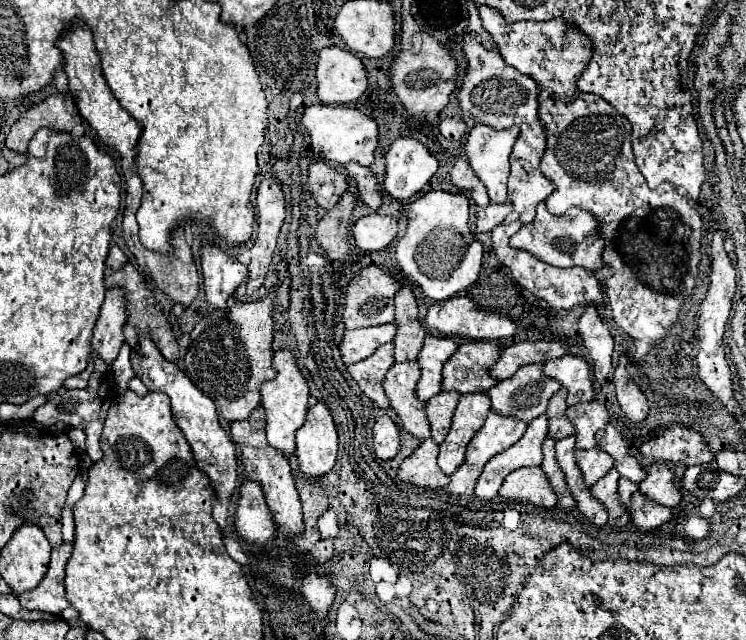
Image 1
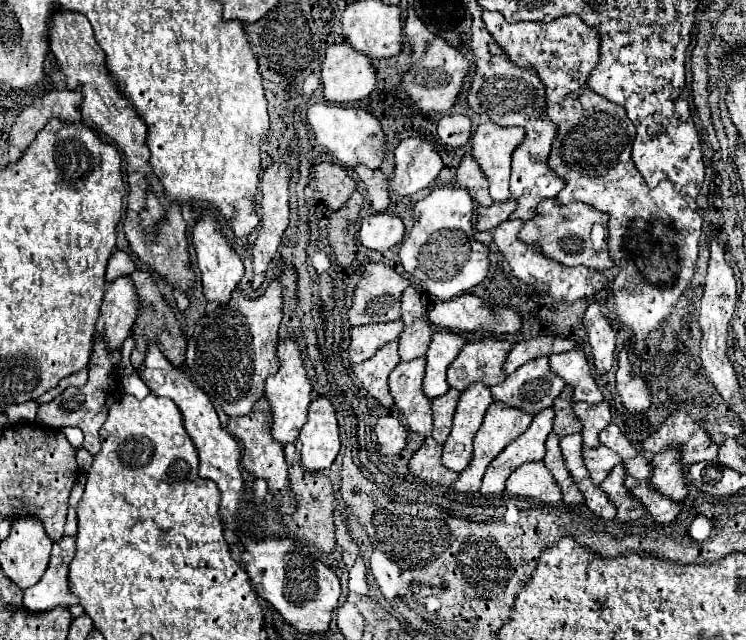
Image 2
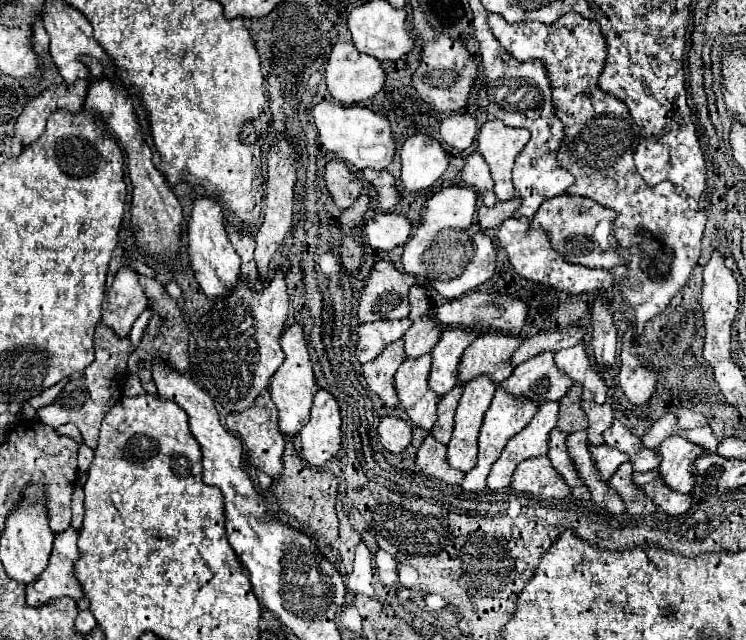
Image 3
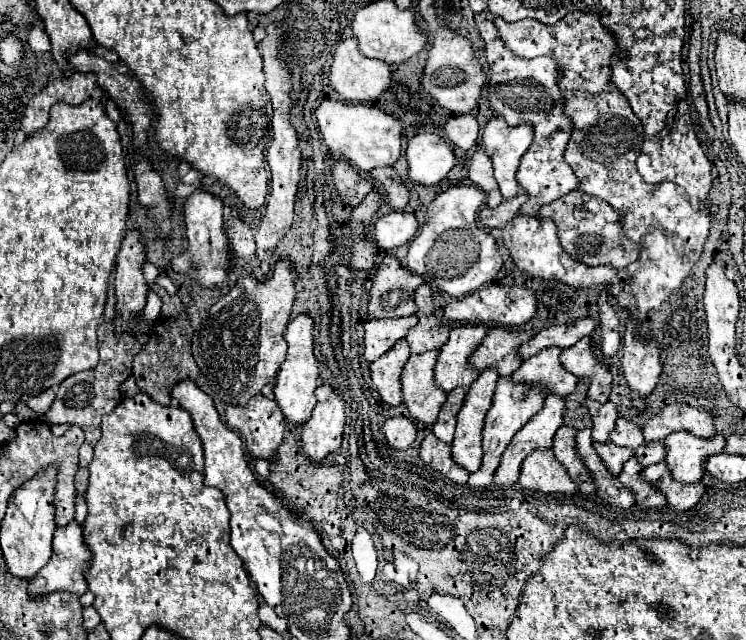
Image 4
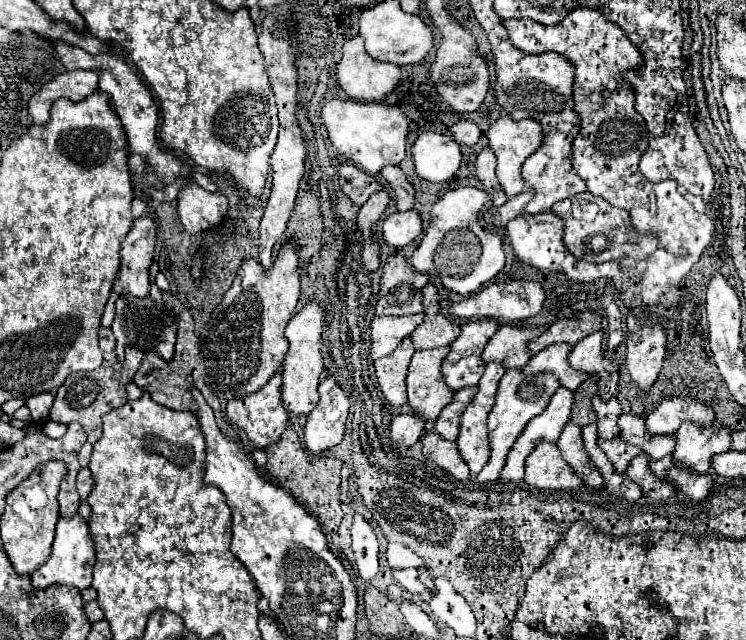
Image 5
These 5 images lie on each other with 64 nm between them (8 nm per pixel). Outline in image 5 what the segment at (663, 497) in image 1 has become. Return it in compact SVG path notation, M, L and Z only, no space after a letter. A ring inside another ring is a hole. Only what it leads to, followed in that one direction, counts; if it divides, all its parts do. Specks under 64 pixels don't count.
M684 422L674 434L676 446L672 452L674 464L690 470L692 474L708 474L714 454L730 450L730 430L718 424L698 428L692 422Z

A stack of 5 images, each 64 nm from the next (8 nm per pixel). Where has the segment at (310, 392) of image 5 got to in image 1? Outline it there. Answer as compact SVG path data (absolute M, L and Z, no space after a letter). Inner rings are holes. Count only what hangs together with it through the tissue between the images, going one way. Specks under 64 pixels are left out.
M288 350L276 352L274 358L272 358L272 364L276 368L276 378L260 386L260 394L262 394L260 406L266 412L266 436L268 436L268 444L288 456L288 454L292 454L292 448L294 448L294 434L296 434L296 430L306 420L310 390L308 390L306 380L300 374L296 362L294 362L294 356Z

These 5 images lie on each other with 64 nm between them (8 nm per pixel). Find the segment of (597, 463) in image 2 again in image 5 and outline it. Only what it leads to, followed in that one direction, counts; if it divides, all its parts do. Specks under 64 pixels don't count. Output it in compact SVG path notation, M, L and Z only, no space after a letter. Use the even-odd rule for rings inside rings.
M598 440L598 446L602 448L602 452L610 458L610 462L614 464L614 470L618 474L626 472L626 466L630 462L630 458L638 456L640 450L636 446L630 446L626 442L618 442L618 440L610 440L610 442L602 442Z

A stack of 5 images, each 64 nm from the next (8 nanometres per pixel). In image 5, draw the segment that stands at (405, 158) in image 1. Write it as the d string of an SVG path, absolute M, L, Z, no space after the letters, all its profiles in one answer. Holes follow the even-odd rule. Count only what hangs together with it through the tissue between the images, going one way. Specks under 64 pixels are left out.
M424 132L412 146L412 160L422 180L444 182L458 170L462 154L460 146L448 134Z

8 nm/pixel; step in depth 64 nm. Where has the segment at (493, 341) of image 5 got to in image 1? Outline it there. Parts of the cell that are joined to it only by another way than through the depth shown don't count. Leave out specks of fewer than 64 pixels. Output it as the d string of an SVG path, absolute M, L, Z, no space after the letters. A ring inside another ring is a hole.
M494 342L462 344L446 360L442 370L442 392L486 392L498 380L486 374L488 366L498 360L500 346Z

